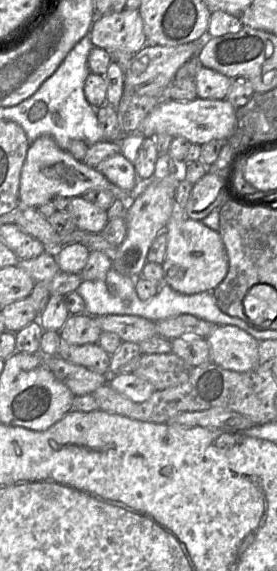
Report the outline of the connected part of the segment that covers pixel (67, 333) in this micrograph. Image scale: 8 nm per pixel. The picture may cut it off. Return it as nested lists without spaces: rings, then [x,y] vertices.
[[[86,313],[70,315],[59,332],[63,343],[69,345],[97,343],[101,333],[95,317]]]

